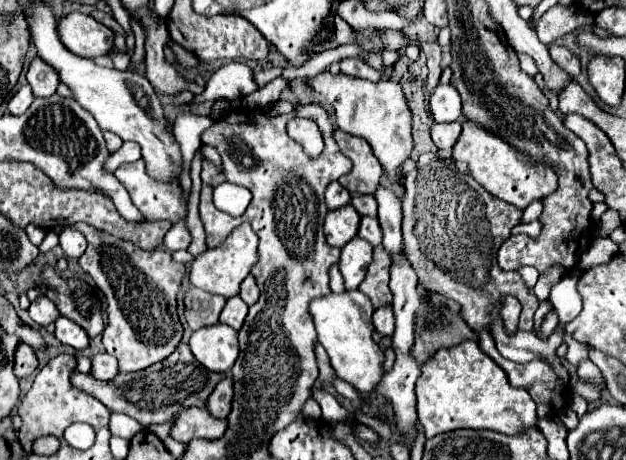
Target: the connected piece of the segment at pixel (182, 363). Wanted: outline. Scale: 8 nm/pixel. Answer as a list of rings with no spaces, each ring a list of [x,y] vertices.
[[[180,344],[172,356],[168,356],[164,362],[158,362],[158,364],[146,368],[146,370],[132,372],[132,374],[122,374],[120,372],[110,382],[96,380],[90,374],[74,372],[72,374],[72,384],[76,388],[92,394],[94,398],[98,398],[110,412],[128,414],[134,420],[138,420],[142,424],[142,428],[148,428],[150,424],[168,422],[176,412],[180,412],[184,408],[190,408],[190,406],[204,408],[208,396],[212,394],[214,386],[222,378],[224,378],[224,374],[204,370],[204,366],[200,366],[196,362],[196,358],[192,358],[190,348],[186,344]]]

